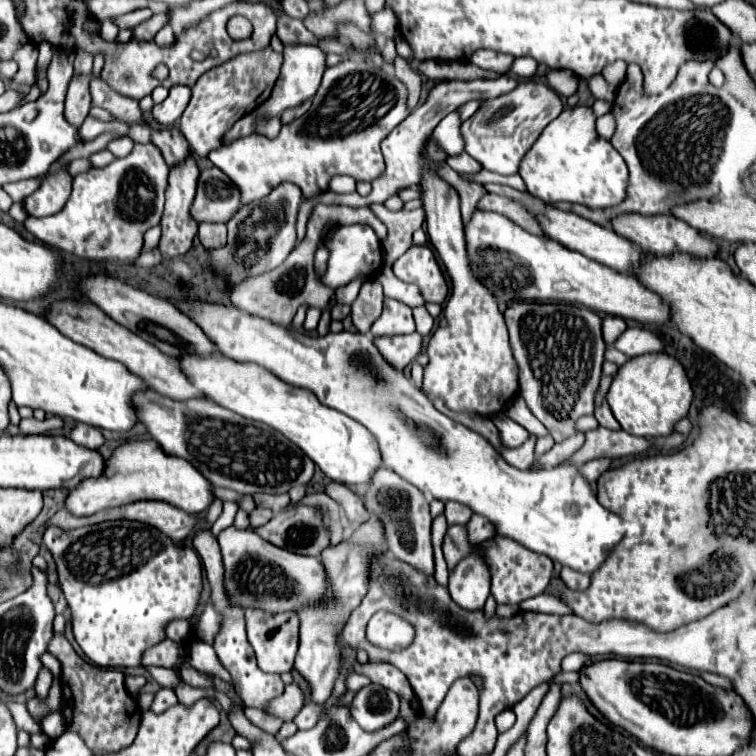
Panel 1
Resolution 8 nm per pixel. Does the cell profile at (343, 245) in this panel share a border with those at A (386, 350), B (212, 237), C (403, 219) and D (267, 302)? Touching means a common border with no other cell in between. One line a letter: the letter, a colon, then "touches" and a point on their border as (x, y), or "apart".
A: apart
B: apart
C: touches (383, 254)
D: touches (366, 224)

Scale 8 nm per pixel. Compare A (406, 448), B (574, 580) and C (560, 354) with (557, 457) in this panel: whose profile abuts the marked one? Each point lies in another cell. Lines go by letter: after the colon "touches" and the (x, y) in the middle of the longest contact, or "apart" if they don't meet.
A: touches (554, 466)
B: apart
C: touches (566, 438)

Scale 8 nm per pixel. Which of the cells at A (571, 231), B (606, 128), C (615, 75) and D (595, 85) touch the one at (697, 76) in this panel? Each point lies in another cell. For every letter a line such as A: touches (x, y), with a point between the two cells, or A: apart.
A: touches (580, 216)
B: touches (615, 124)
C: touches (625, 75)
D: touches (614, 95)

